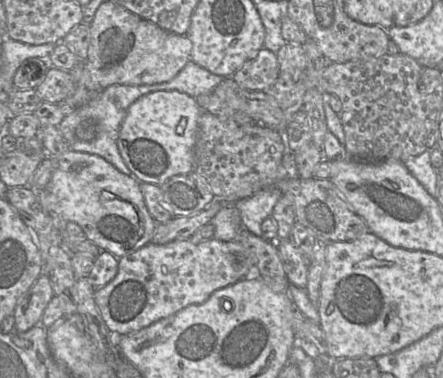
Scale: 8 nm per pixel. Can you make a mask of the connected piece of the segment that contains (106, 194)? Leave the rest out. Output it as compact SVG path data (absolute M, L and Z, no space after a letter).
M40 126L40 139L47 156L55 161L55 170L48 185L53 211L63 223L75 222L84 231L88 240L102 251L108 251L117 258L129 255L148 244L153 237L156 222L150 215L140 189L140 182L121 173L104 158L71 150L56 126Z

